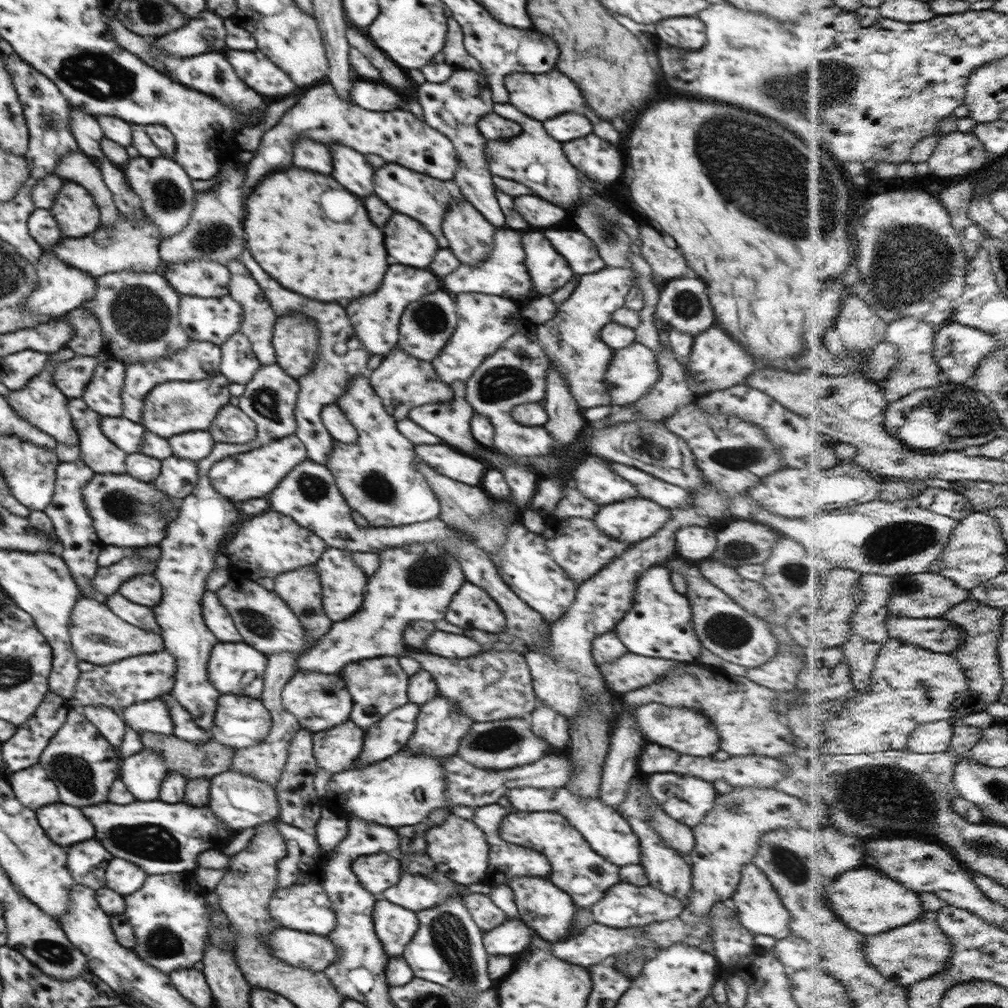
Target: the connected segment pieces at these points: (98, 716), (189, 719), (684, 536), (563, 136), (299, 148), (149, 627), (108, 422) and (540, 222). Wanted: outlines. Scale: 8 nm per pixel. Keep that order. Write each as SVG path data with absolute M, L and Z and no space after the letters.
M91 704L81 709L83 715L99 730L99 733L116 749L126 732L125 722L112 708Z
M169 693L160 696L169 706L169 711L173 720L173 734L182 740L194 742L196 744L206 743L210 739L210 734L204 729L198 728L193 716Z
M691 525L676 531L677 552L690 560L709 559L718 546L717 531L709 527Z
M568 112L562 116L556 116L552 120L544 122L544 128L550 136L554 136L558 142L570 142L576 138L582 138L592 132L592 124L586 116Z
M298 140L294 144L294 166L320 172L320 174L332 174L332 158L324 144L318 144L314 140Z
M118 592L111 594L104 603L112 612L116 613L116 616L119 616L127 623L162 636L160 627L156 622L154 611L150 607L136 604L124 598L124 596Z
M103 416L100 428L104 436L108 437L118 448L127 454L139 452L145 428L140 423L122 417Z
M520 196L516 198L516 210L528 220L528 224L536 228L546 228L562 222L566 218L566 212L550 202L544 202L536 196Z

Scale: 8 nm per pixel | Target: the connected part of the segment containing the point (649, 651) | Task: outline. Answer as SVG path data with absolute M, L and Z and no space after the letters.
M660 566L650 568L642 574L637 586L630 612L615 626L618 639L630 652L640 656L695 663L702 645L693 628L690 603L672 587L670 572Z

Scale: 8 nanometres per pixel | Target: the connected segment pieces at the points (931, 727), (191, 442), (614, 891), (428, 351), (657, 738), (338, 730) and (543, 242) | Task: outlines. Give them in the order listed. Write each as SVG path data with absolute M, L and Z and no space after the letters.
M938 720L920 726L911 736L909 748L914 752L936 753L949 751L955 739L955 724L951 720Z
M206 431L183 432L168 439L173 456L186 460L202 460L210 454L215 440Z
M620 882L611 886L604 893L604 898L590 906L594 920L598 924L610 928L645 927L646 925L662 922L668 919L675 919L685 909L680 899L666 894L652 885L634 886L627 882Z
M438 289L436 292L408 304L399 320L400 338L398 339L397 348L402 348L404 352L418 360L431 362L450 340L456 327L455 301L446 290Z
M644 704L644 706L636 708L635 719L639 724L639 729L650 743L702 758L710 757L716 750L720 750L718 746L720 740L718 740L718 734L714 730L712 722L708 722L708 718L704 718L702 714L696 714L692 710L668 708L664 704Z
M352 722L313 733L313 751L317 766L330 771L330 776L351 768L362 750L365 730Z
M540 232L524 234L522 248L536 292L551 295L575 275L568 261L550 246L548 238L544 238Z

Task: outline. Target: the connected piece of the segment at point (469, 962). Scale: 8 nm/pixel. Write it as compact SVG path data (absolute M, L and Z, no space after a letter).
M461 885L457 894L453 894L444 904L418 911L418 930L402 954L415 978L450 989L462 1000L462 1004L471 1002L480 993L492 989L492 980L488 978L487 971L489 954L483 943L484 931L471 918L471 912L463 901L463 896L470 893L467 886Z

